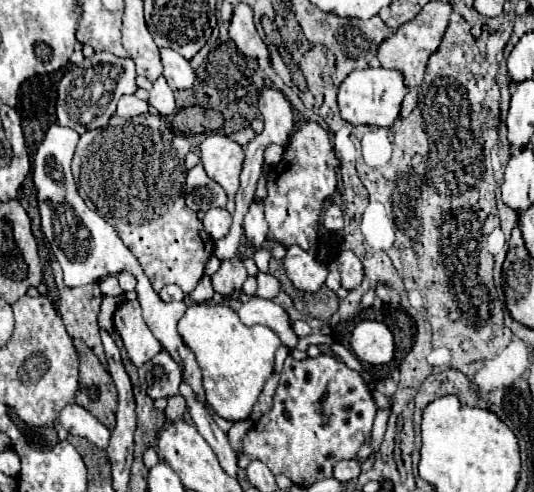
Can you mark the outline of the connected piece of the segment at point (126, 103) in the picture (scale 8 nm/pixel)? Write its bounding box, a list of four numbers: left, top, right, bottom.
[117,96,149,118]

